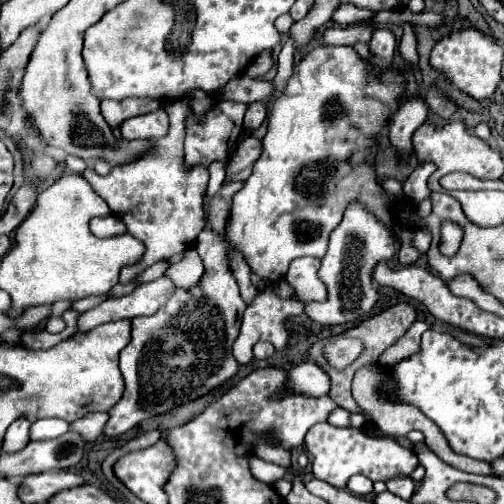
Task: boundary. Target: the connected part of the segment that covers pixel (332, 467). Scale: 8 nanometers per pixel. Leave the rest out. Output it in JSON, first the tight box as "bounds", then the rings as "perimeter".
{"bounds":[304,423,418,487],"perimeter":[[[318,423],[306,433],[304,441],[308,453],[312,455],[312,471],[316,479],[326,481],[334,487],[346,487],[348,479],[356,473],[368,475],[372,481],[392,479],[394,473],[410,475],[418,465],[416,455],[402,447],[392,437],[370,437],[356,427],[332,427],[330,423]]]}

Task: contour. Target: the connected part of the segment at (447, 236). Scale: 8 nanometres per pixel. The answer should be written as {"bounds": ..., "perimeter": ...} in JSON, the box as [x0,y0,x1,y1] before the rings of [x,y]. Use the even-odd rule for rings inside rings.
{"bounds":[440,221,464,255],"perimeter":[[[444,221],[442,223],[442,229],[440,229],[440,253],[442,255],[454,255],[460,247],[460,241],[464,237],[464,231],[462,227],[458,227],[456,223],[452,221]]]}

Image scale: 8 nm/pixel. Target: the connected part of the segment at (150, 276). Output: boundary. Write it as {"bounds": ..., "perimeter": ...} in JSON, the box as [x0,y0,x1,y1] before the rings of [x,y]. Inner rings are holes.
{"bounds":[134,261,168,283],"perimeter":[[[160,261],[160,263],[154,263],[152,267],[148,267],[148,269],[144,269],[134,281],[136,283],[150,283],[150,281],[154,281],[154,279],[158,279],[158,277],[162,277],[162,273],[168,269],[168,263],[166,261]]]}

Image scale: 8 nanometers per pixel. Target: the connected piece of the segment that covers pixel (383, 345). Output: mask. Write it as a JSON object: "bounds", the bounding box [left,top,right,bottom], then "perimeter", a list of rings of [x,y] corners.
{"bounds":[348,303,418,367],"perimeter":[[[398,303],[348,329],[348,337],[358,337],[364,341],[364,353],[356,359],[356,367],[378,363],[378,357],[400,337],[404,337],[404,333],[410,329],[416,317],[418,313],[414,305]]]}

